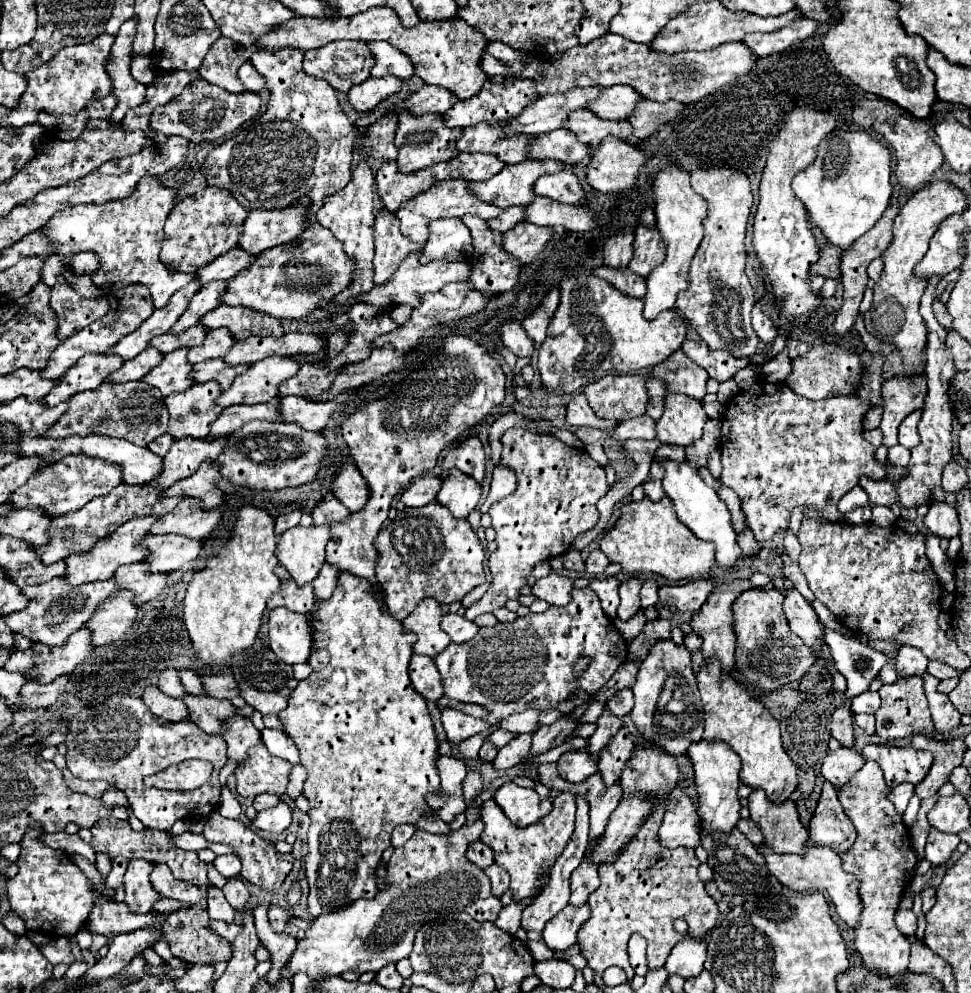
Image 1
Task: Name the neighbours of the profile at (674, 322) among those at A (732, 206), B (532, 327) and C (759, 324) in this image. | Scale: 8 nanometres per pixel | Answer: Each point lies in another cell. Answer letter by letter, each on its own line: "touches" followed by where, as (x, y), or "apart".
A: touches (681, 315)
B: touches (553, 316)
C: apart

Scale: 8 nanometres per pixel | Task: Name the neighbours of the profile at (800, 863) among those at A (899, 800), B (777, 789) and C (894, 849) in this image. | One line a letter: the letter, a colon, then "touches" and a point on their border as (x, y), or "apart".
A: apart
B: apart
C: touches (858, 891)

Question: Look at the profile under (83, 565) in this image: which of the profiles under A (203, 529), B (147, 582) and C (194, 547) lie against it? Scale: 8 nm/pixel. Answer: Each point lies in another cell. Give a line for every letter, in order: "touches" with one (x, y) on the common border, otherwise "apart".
A: touches (152, 526)
B: touches (127, 564)
C: touches (147, 546)

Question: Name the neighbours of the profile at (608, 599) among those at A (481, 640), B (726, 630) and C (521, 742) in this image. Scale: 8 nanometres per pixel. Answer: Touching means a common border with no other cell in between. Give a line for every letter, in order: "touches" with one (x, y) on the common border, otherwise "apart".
A: touches (600, 602)
B: apart
C: apart

